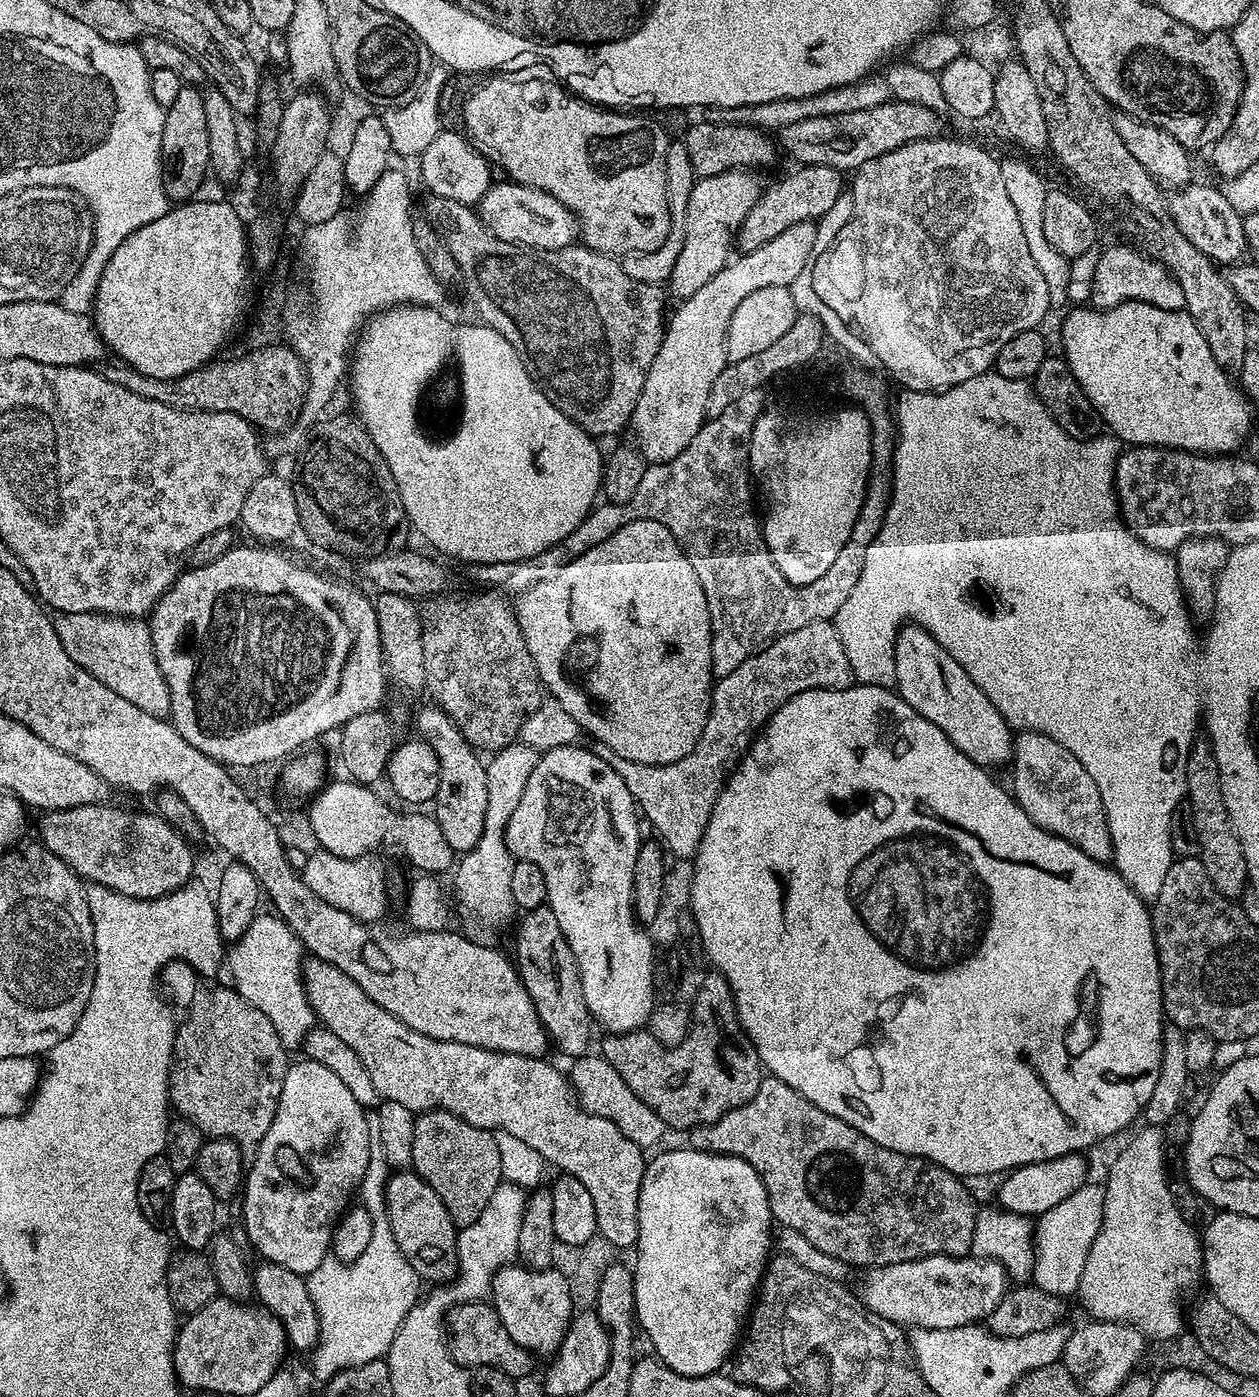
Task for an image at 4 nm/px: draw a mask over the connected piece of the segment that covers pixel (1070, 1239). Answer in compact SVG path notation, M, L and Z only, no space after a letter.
M1093 1182L1082 1185L1070 1198L1040 1214L1034 1228L1036 1257L1032 1263L1031 1277L1035 1287L1061 1298L1068 1298L1071 1292L1073 1295L1080 1287L1082 1266L1103 1221L1104 1190L1099 1183L1096 1185Z

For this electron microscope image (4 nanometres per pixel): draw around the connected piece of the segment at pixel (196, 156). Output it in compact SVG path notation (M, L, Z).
M181 86L178 98L165 111L160 166L164 169L164 192L172 202L193 199L204 184L204 175L209 175L210 134L206 130L206 106L199 87Z

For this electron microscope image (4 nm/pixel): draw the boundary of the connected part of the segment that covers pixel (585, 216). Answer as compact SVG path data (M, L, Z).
M528 62L525 64L528 64L525 68L517 67L515 70L504 70L488 78L493 78L493 80L485 79L480 87L472 92L472 97L462 104L464 122L467 128L465 131L472 145L485 156L489 165L495 166L497 169L500 167L508 175L505 177L509 181L517 184L528 184L532 188L537 188L554 198L558 198L558 202L562 202L562 206L569 208L572 215L575 216L579 239L587 247L591 248L592 251L604 252L607 256L621 258L631 252L650 252L662 246L668 239L668 231L671 230L671 216L668 213L666 168L667 148L670 143L670 136L664 133L663 126L655 124L652 120L647 120L644 117L647 115L633 114L628 110L613 110L608 106L597 106L573 94L556 79L555 74L552 73L552 69L543 62Z

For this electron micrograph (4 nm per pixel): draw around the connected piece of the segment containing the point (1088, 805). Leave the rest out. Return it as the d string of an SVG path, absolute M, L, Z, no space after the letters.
M1021 731L1012 741L1011 768L1010 791L1038 827L1078 846L1090 858L1105 862L1113 859L1102 794L1098 794L1094 778L1086 774L1086 766L1066 746L1041 732Z

